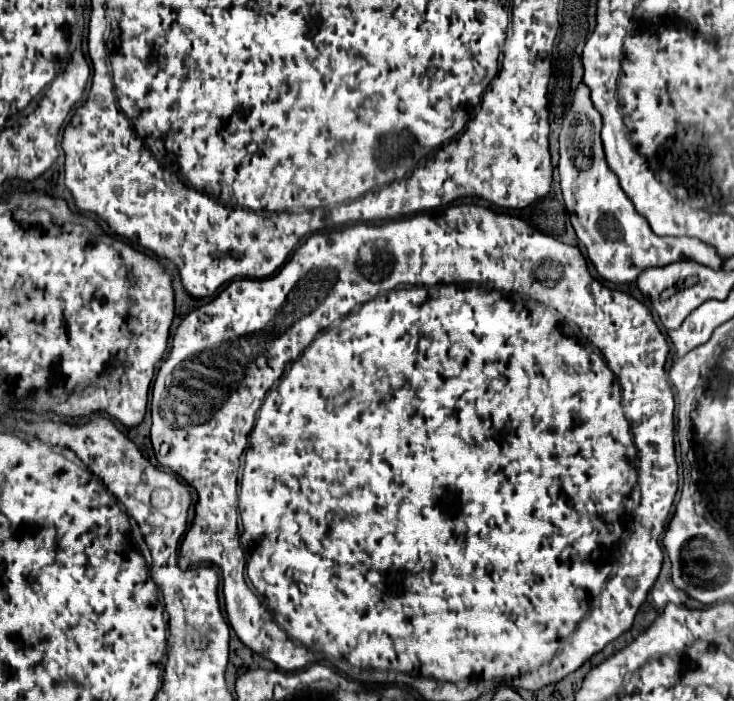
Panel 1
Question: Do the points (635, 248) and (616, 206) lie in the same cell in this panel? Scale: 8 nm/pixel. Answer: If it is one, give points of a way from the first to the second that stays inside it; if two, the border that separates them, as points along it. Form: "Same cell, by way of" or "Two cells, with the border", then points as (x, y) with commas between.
Same cell, by way of (624, 203)

